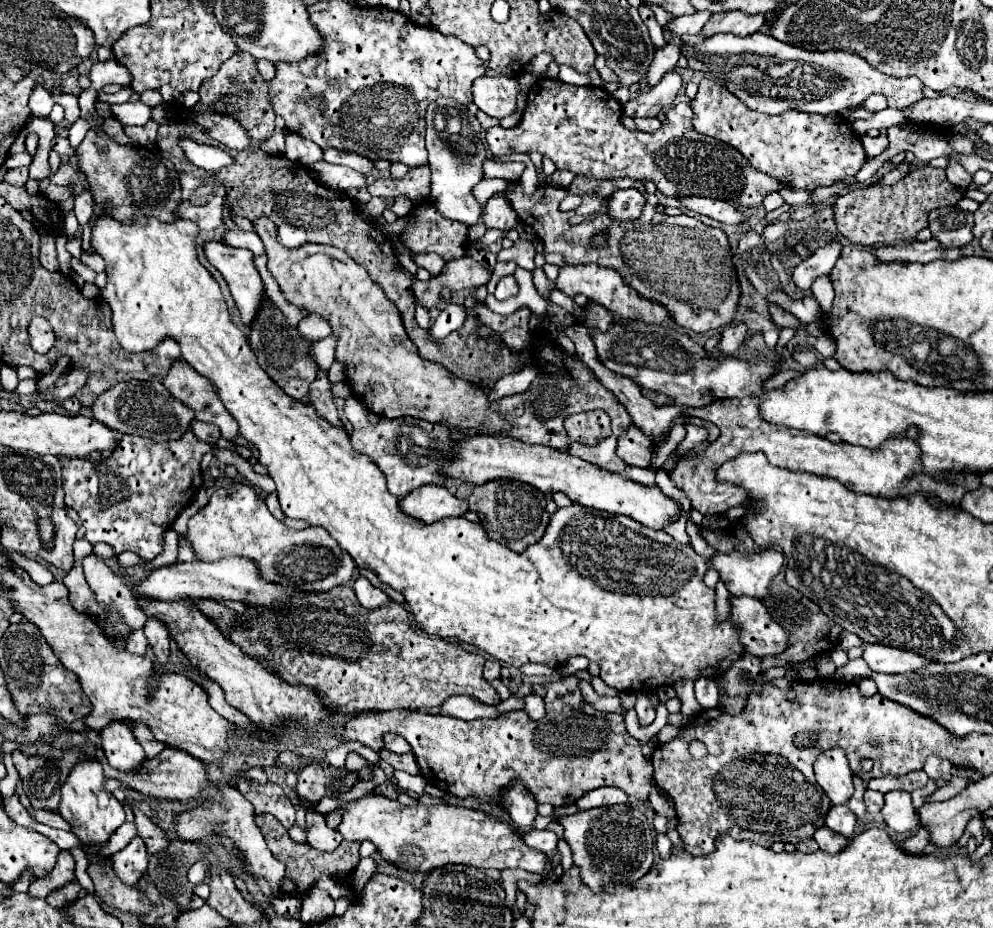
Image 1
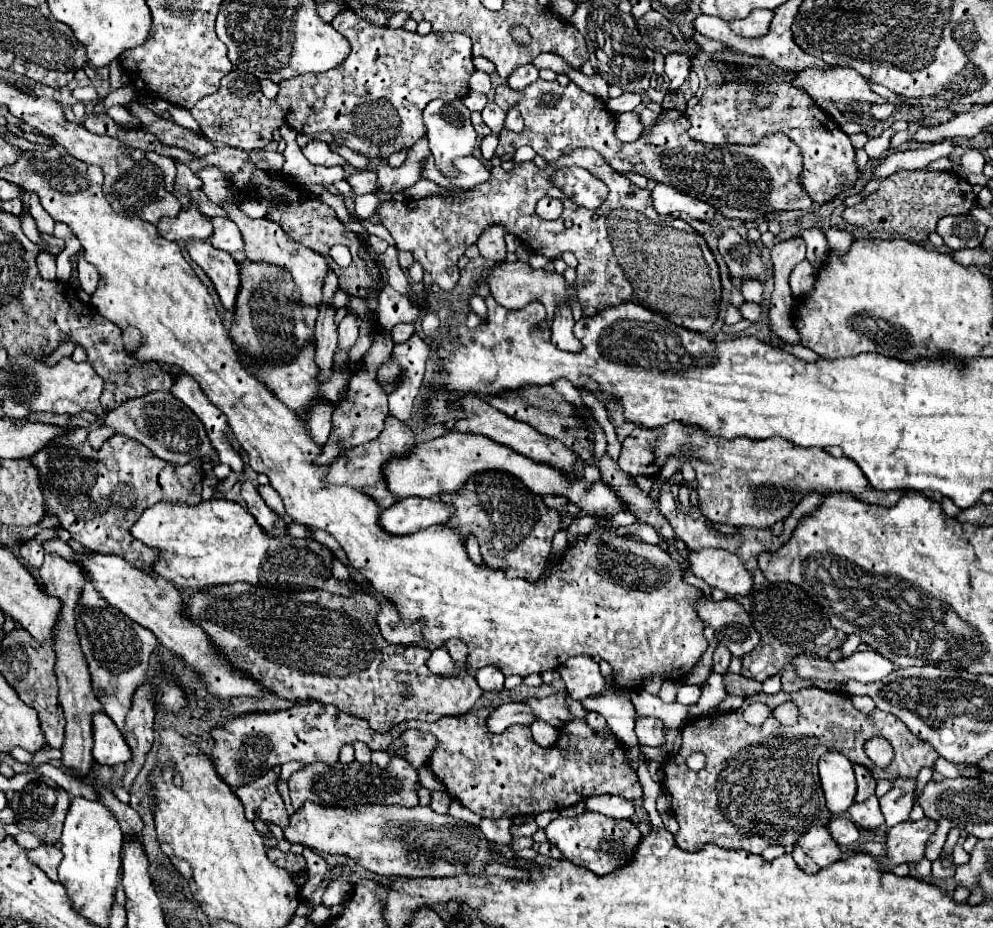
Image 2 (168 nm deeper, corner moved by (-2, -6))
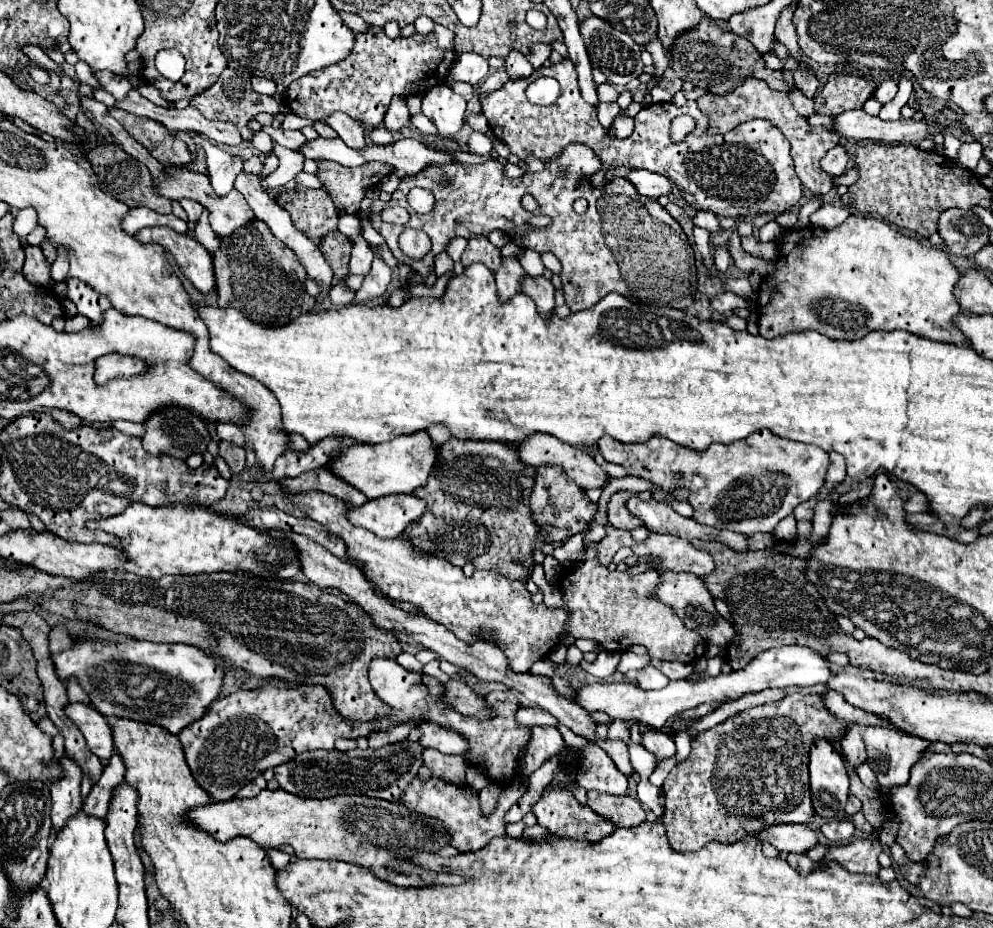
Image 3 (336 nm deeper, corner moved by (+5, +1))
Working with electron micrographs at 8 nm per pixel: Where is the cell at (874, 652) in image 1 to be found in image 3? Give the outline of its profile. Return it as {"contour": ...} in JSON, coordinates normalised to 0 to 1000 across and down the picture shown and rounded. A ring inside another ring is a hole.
{"contour":[[[779,697],[775,702],[769,702],[761,706],[749,721],[737,723],[735,727],[723,727],[723,730],[713,730],[705,734],[675,734],[673,740],[665,745],[649,745],[638,736],[596,736],[588,738],[580,755],[590,764],[590,766],[608,766],[616,775],[634,775],[634,777],[645,777],[651,781],[657,781],[665,786],[677,770],[687,768],[691,764],[703,762],[707,758],[715,755],[737,755],[747,751],[749,747],[755,745],[767,745],[773,740],[794,740],[794,738],[804,738],[804,740],[816,740],[822,736],[832,736],[838,730],[836,712],[826,706],[824,702],[818,702],[816,697]]]}

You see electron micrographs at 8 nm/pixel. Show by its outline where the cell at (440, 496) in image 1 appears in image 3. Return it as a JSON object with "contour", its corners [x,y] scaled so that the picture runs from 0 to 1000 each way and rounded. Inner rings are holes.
{"contour":[[[391,533],[375,538],[365,546],[354,546],[350,559],[354,566],[393,581],[403,577],[415,561],[423,559],[427,551],[429,540],[419,533]]]}

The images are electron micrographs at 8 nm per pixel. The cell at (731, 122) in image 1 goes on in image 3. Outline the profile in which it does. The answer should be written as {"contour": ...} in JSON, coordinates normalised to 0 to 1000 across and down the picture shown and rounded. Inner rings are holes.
{"contour":[[[749,85],[747,92],[743,92],[739,98],[735,98],[735,102],[715,102],[709,100],[703,109],[705,120],[715,128],[715,145],[723,145],[723,143],[731,143],[735,139],[739,139],[741,135],[755,130],[755,128],[773,128],[777,130],[796,152],[798,156],[798,165],[802,165],[802,186],[806,189],[808,202],[814,204],[820,210],[830,210],[840,202],[840,189],[832,186],[826,180],[826,171],[832,167],[832,163],[836,163],[838,158],[844,156],[846,145],[844,141],[836,141],[836,137],[818,137],[814,133],[814,126],[804,124],[804,120],[800,117],[794,100],[788,98],[779,98],[775,96],[771,89],[767,89],[765,85]]]}

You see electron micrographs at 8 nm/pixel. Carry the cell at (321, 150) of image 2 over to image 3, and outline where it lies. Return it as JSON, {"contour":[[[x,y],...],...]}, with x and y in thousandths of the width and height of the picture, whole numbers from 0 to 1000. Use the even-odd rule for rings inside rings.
{"contour":[[[264,137],[276,152],[280,152],[284,158],[300,163],[308,154],[308,148],[302,141],[286,141],[286,139],[274,139],[274,137]]]}

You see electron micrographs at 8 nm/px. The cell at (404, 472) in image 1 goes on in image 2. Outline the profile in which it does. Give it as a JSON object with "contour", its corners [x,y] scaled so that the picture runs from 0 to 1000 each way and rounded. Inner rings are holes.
{"contour":[[[392,448],[390,455],[388,455],[388,463],[382,468],[380,474],[376,474],[376,476],[372,476],[368,481],[358,481],[355,485],[349,485],[343,496],[339,496],[339,498],[335,498],[335,502],[331,502],[331,509],[325,515],[325,524],[339,522],[339,524],[358,526],[358,528],[362,528],[366,532],[372,532],[382,543],[382,547],[388,550],[388,547],[398,543],[398,537],[396,537],[396,532],[390,530],[388,515],[384,511],[384,502],[392,494],[410,489],[414,483],[416,483],[416,466],[404,453]]]}

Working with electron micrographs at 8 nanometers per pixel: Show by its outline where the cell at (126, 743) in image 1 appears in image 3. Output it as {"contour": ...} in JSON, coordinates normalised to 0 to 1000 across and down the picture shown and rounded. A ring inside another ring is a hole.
{"contour":[[[68,758],[66,770],[85,790],[89,807],[101,818],[111,818],[115,809],[115,798],[113,798],[113,783],[107,779],[105,770],[85,758]]]}

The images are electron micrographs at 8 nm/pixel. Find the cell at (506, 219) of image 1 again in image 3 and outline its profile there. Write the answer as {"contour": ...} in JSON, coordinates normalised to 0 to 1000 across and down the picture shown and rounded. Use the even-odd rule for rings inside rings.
{"contour":[[[477,253],[473,260],[471,260],[471,268],[467,270],[465,275],[465,286],[471,288],[475,283],[487,283],[491,290],[495,292],[502,292],[504,283],[506,283],[506,275],[504,275],[504,268],[499,264],[495,264],[491,260],[491,255],[487,253]]]}

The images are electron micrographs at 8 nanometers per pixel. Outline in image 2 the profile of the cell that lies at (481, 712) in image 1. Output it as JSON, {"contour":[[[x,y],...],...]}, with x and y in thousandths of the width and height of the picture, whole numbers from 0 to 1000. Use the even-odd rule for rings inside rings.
{"contour":[[[505,759],[501,765],[496,765],[496,769],[492,772],[492,787],[496,789],[507,789],[509,784],[517,782],[517,780],[525,780],[525,782],[535,782],[539,778],[539,769],[531,759]]]}

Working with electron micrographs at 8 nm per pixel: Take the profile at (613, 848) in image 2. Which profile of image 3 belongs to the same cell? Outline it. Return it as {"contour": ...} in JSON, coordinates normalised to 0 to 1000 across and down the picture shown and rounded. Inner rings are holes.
{"contour":[[[548,850],[548,857],[544,859],[544,863],[538,867],[538,878],[542,883],[542,889],[546,889],[554,900],[568,904],[586,904],[586,906],[594,906],[594,908],[602,908],[604,904],[608,904],[610,900],[620,895],[620,887],[600,878],[598,874],[594,874],[594,870],[584,867],[572,852],[552,852]]]}

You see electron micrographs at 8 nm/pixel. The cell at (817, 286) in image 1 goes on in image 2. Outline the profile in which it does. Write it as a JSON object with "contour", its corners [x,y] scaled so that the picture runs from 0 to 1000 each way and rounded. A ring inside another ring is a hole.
{"contour":[[[809,280],[807,284],[803,284],[803,287],[799,289],[799,293],[795,295],[797,317],[799,317],[799,313],[801,313],[801,317],[803,317],[803,319],[813,317],[813,315],[819,310],[821,293],[823,293],[823,289],[819,289],[813,280]]]}

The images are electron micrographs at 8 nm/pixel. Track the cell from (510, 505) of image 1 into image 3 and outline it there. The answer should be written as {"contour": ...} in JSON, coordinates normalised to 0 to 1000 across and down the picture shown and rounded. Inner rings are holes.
{"contour":[[[453,473],[443,480],[441,499],[431,516],[431,520],[417,529],[419,536],[431,540],[429,553],[407,570],[407,579],[413,579],[423,594],[439,596],[451,602],[455,609],[467,611],[471,605],[479,613],[495,613],[510,624],[528,626],[534,622],[538,602],[536,594],[542,583],[542,564],[534,555],[534,531],[538,516],[528,514],[522,501],[522,488],[512,486],[506,477],[481,477]]]}

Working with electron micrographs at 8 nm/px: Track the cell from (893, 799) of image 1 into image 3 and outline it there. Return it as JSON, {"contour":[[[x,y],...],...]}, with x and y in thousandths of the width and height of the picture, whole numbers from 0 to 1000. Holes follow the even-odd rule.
{"contour":[[[872,783],[870,786],[870,801],[872,801],[872,809],[874,809],[874,820],[872,822],[878,827],[878,831],[884,837],[886,859],[890,863],[896,861],[896,852],[900,852],[900,848],[908,848],[908,846],[914,844],[916,827],[924,820],[926,811],[931,807],[935,807],[935,803],[937,803],[937,798],[916,794],[916,792],[908,792],[900,786],[890,786],[890,783]]]}

